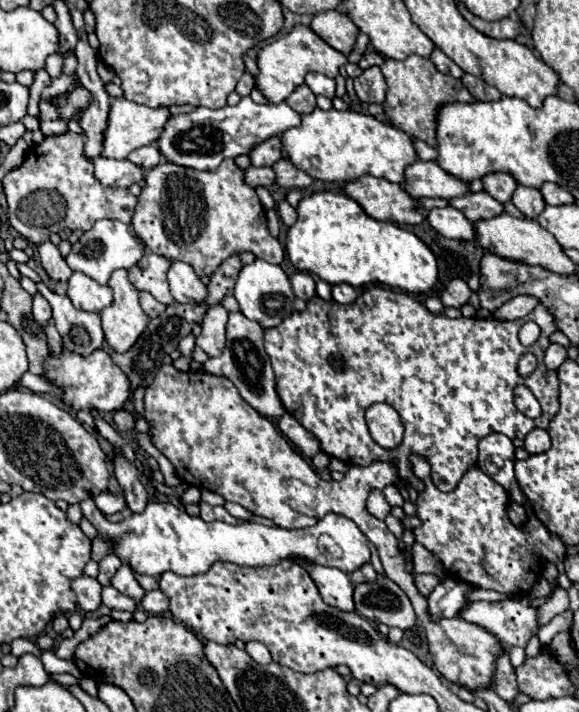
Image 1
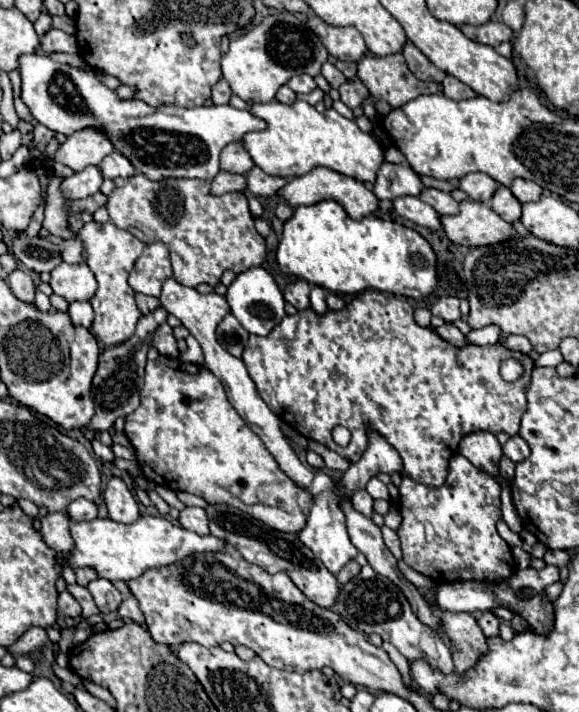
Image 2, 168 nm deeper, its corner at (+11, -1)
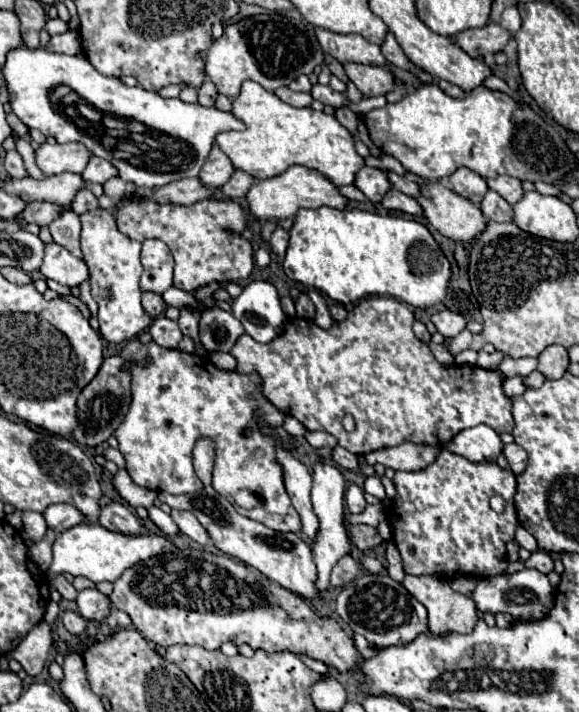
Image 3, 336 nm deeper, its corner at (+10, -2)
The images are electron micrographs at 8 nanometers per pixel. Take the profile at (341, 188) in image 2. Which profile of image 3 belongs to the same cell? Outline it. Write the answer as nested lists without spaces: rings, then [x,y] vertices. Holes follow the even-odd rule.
[[[292,165],[290,169],[286,169],[282,175],[264,179],[260,183],[254,183],[252,189],[246,195],[248,203],[250,203],[250,211],[256,219],[286,219],[286,217],[294,217],[298,209],[308,207],[308,209],[318,209],[322,205],[328,207],[336,207],[336,209],[346,209],[350,199],[344,197],[338,187],[322,173],[302,167],[302,165]]]

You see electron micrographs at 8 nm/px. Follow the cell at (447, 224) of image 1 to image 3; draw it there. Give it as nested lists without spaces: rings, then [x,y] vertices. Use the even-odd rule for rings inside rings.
[[[390,189],[384,199],[382,199],[382,207],[390,209],[390,211],[402,211],[402,213],[408,213],[408,215],[414,215],[414,217],[422,217],[422,207],[416,199],[396,191],[396,189]]]

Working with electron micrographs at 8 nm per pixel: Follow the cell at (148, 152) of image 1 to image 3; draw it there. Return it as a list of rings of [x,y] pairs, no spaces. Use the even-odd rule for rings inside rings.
[[[92,157],[88,167],[82,171],[82,177],[88,183],[106,183],[110,177],[116,177],[116,175],[118,175],[118,169],[102,157]]]

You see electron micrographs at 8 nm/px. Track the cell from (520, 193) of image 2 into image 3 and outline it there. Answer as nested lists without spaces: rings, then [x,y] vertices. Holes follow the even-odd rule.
[[[502,175],[496,179],[488,179],[488,187],[494,189],[496,193],[500,193],[510,205],[518,203],[524,197],[524,189],[522,189],[522,181],[510,175]]]

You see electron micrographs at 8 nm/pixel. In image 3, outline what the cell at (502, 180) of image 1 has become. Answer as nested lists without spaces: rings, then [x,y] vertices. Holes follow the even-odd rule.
[[[462,167],[462,169],[456,169],[452,175],[450,175],[450,187],[452,191],[456,191],[458,195],[470,199],[472,203],[480,203],[482,197],[486,195],[488,191],[488,183],[484,177],[480,177],[478,173]]]

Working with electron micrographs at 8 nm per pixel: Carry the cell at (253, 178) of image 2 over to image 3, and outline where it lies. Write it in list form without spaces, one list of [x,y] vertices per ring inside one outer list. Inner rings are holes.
[[[236,171],[232,175],[232,179],[222,187],[222,195],[226,199],[242,199],[242,197],[246,197],[246,193],[250,191],[252,185],[254,185],[252,175],[248,175],[246,171]]]

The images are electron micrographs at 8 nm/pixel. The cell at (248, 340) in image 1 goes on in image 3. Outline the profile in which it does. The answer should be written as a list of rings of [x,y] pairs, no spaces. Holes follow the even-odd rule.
[[[218,307],[202,313],[202,317],[200,317],[200,341],[208,351],[230,351],[240,335],[244,335],[242,323],[232,313],[222,311]]]

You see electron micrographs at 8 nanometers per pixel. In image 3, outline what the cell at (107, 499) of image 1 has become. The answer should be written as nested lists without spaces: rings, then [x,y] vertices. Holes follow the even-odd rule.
[[[56,503],[44,511],[44,519],[46,519],[50,529],[54,529],[56,533],[62,533],[62,531],[82,523],[84,515],[80,509],[76,509],[70,503]]]

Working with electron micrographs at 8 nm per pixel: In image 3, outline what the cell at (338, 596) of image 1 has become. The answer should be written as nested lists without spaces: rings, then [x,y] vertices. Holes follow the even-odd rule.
[[[204,487],[200,493],[192,493],[192,495],[170,495],[170,493],[160,491],[158,499],[162,503],[168,503],[170,509],[192,511],[198,517],[198,521],[202,523],[202,527],[208,531],[214,545],[220,551],[224,551],[226,555],[236,557],[236,559],[244,561],[246,565],[256,567],[264,577],[290,589],[292,593],[296,593],[304,599],[320,599],[322,597],[322,591],[316,587],[318,571],[316,571],[316,563],[312,557],[312,549],[300,535],[278,533],[258,521],[252,521],[252,519],[236,513],[236,507],[226,497],[222,497],[218,491],[214,491],[212,487]]]

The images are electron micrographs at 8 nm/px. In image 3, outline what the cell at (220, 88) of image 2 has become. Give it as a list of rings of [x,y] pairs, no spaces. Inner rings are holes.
[[[206,79],[204,85],[202,85],[200,91],[198,91],[198,103],[204,105],[204,107],[214,107],[216,97],[218,97],[218,89],[216,89],[216,85],[214,85],[210,79]]]

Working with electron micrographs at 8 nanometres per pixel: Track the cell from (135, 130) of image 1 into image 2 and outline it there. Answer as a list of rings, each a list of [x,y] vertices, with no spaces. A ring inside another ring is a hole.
[[[79,130],[57,148],[53,160],[69,166],[73,172],[83,170],[85,166],[97,166],[107,154],[113,152],[113,144],[103,132],[97,130]]]

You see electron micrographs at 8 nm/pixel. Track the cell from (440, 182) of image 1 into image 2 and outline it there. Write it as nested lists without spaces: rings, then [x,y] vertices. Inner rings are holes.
[[[383,162],[377,170],[377,180],[373,184],[373,194],[379,200],[395,200],[399,196],[417,196],[423,184],[409,164],[389,164]]]

